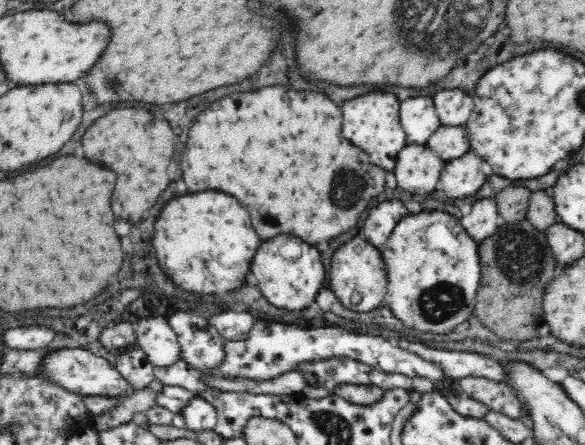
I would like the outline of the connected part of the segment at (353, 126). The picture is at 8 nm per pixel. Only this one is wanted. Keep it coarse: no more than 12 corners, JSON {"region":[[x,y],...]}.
{"region":[[393,93],[343,103],[343,135],[387,171],[407,145]]}

